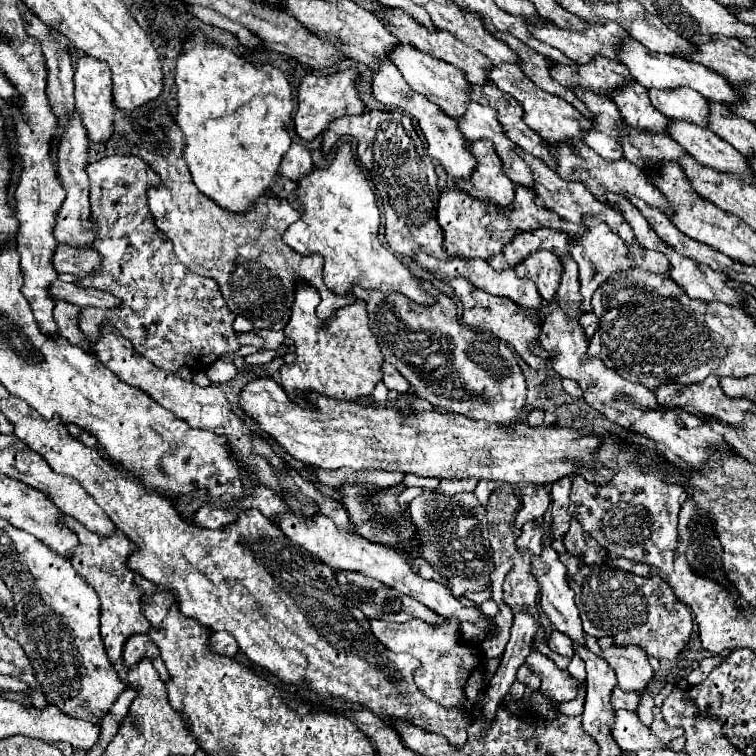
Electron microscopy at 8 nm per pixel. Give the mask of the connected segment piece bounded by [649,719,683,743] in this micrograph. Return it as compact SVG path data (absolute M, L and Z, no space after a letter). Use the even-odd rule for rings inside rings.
M655 719L649 729L653 731L653 735L655 735L661 743L671 743L671 741L677 739L679 735L683 735L683 729L679 729L679 727L671 729L671 727L667 727L667 723L665 723L663 719Z

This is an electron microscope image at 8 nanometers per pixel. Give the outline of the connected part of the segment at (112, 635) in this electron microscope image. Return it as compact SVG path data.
M65 517L63 523L67 523L67 527L73 529L79 537L79 547L71 555L71 565L99 595L99 601L101 601L101 639L105 643L111 665L119 673L119 679L127 681L129 669L123 665L123 647L129 637L149 631L151 623L145 619L145 615L141 611L141 601L145 597L157 593L157 585L143 579L143 575L139 575L137 571L131 571L127 567L127 555L131 555L131 551L135 551L135 545L121 531L117 531L111 537L99 537L99 535L93 535L91 531L87 531L73 517Z

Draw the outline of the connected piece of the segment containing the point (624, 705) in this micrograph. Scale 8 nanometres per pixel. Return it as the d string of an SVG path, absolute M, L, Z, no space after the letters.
M615 687L611 691L611 705L615 709L631 709L635 711L639 703L639 695L635 695L635 691L621 691L621 687Z

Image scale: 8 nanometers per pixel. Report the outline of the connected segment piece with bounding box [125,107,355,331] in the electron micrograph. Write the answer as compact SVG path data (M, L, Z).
M161 107L155 113L155 119L149 119L147 115L147 121L163 129L163 135L169 145L167 155L159 155L147 149L145 145L131 143L127 139L125 143L131 155L143 159L161 177L161 185L147 191L149 209L155 217L155 225L173 241L175 255L181 263L197 269L201 275L205 273L207 277L213 277L219 283L221 293L235 315L247 317L257 331L261 329L281 331L291 315L295 279L305 279L319 291L323 321L331 319L335 309L345 307L355 299L353 295L341 297L331 295L331 291L327 291L327 285L323 283L321 255L303 257L283 243L281 239L283 231L299 219L299 213L295 213L295 209L289 205L287 199L279 201L275 195L267 193L263 195L263 199L257 199L249 211L243 213L225 211L193 185L189 169L181 157L185 139L179 127L173 123L169 109Z

